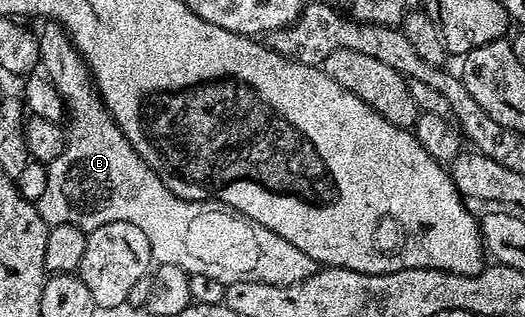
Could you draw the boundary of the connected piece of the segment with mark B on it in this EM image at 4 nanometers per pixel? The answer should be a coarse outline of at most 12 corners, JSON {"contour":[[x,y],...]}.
{"contour":[[64,30],[40,66],[68,139],[50,227],[143,229],[158,264],[286,287],[313,259],[212,198],[171,193]]}

